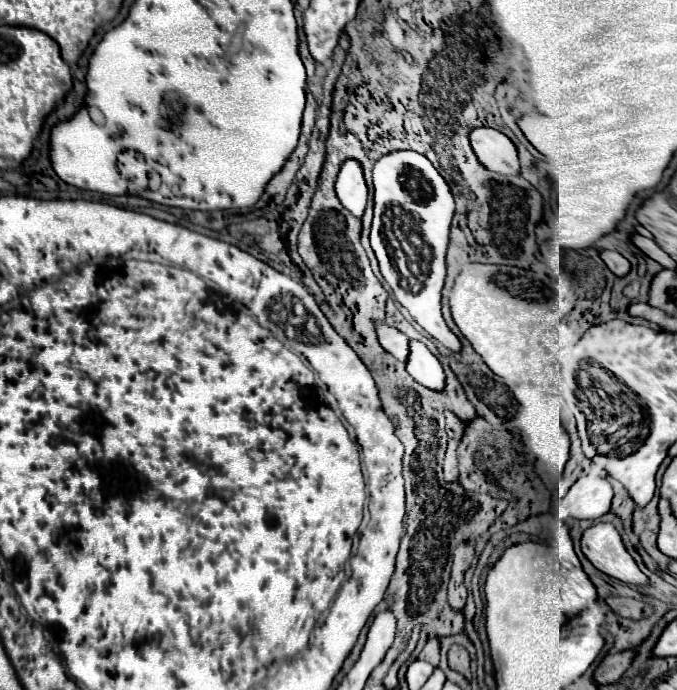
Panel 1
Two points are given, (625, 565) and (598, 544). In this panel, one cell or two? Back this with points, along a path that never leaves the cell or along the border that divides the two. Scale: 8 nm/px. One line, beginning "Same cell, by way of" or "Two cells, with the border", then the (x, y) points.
Same cell, by way of (608, 561)

